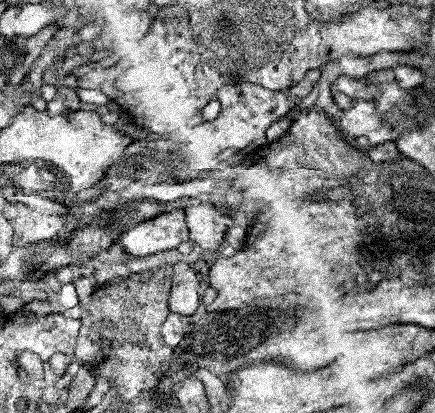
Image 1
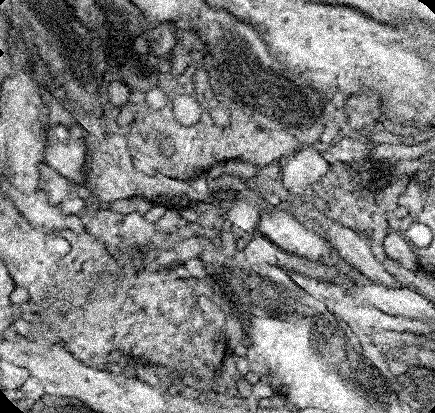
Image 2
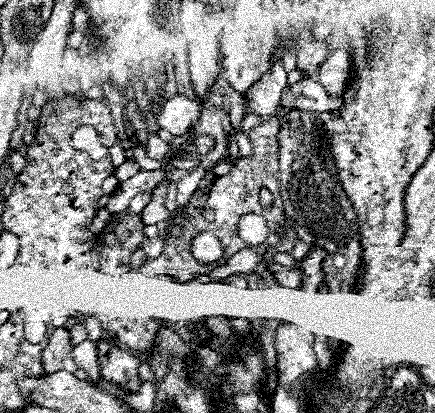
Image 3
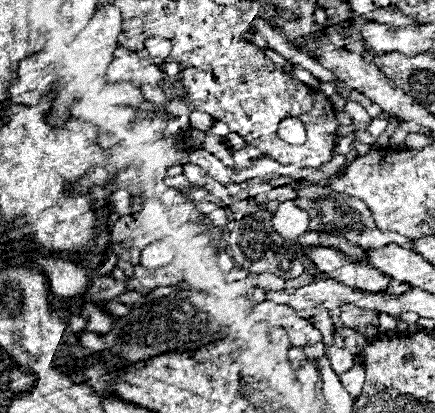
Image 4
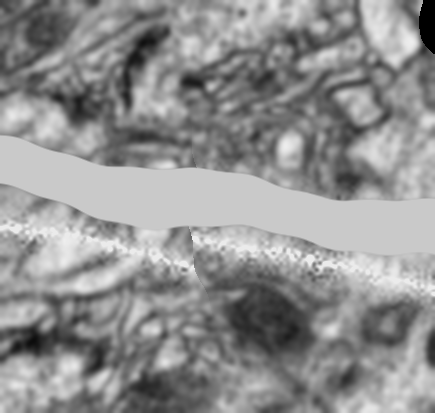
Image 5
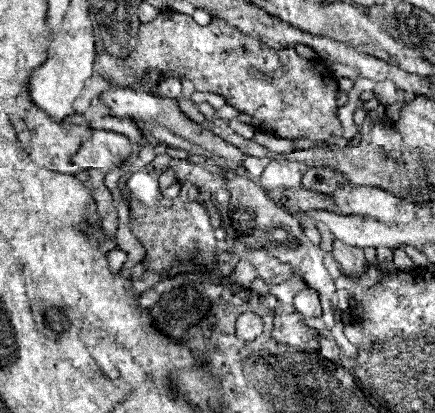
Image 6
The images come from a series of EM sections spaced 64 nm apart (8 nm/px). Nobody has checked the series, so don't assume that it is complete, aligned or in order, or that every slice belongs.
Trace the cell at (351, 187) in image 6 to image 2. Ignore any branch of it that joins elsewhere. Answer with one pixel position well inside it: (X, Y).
(395, 301)

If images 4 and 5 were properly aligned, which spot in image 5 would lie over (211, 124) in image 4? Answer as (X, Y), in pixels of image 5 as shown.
(242, 60)

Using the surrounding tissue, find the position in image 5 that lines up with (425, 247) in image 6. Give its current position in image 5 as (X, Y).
(25, 306)

